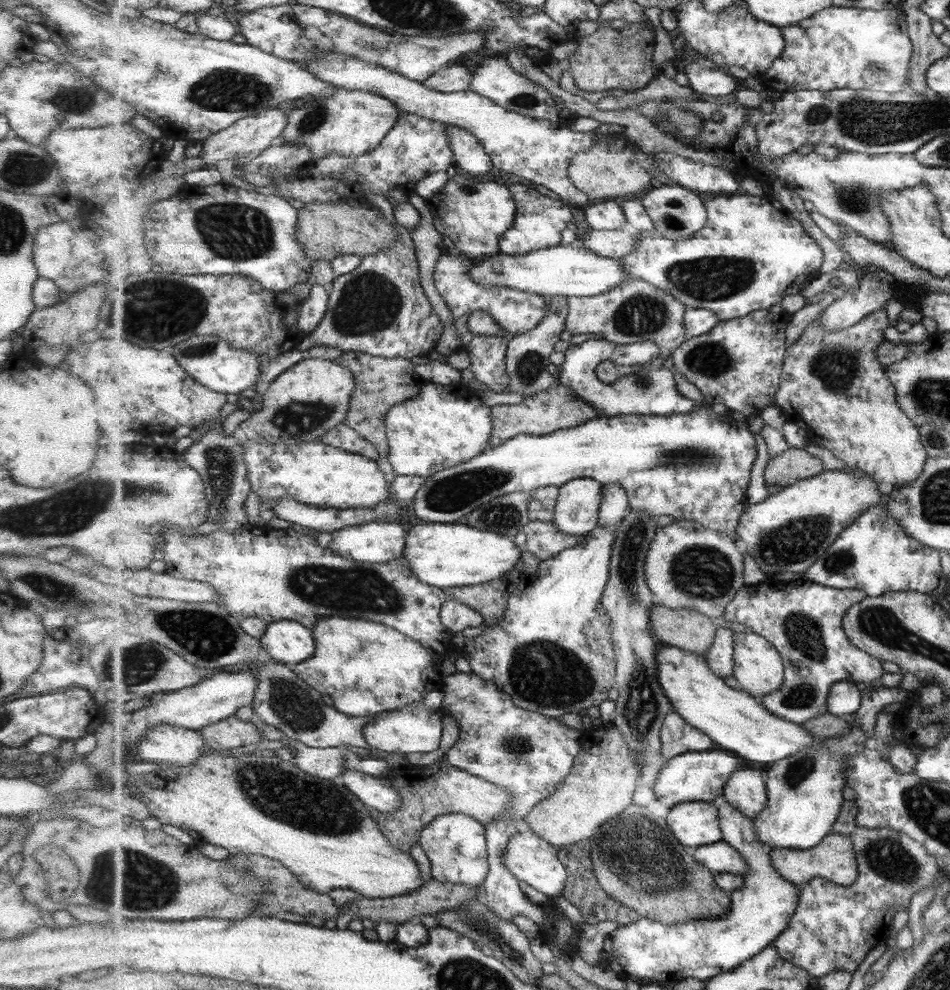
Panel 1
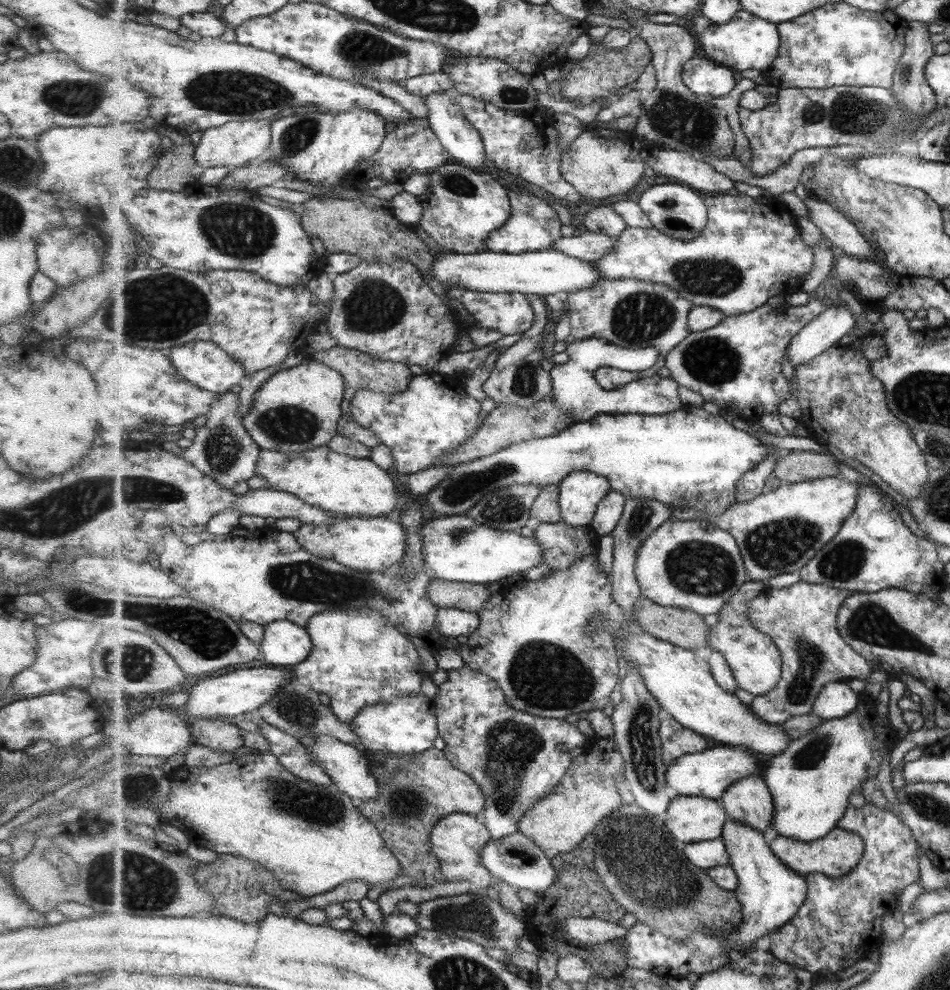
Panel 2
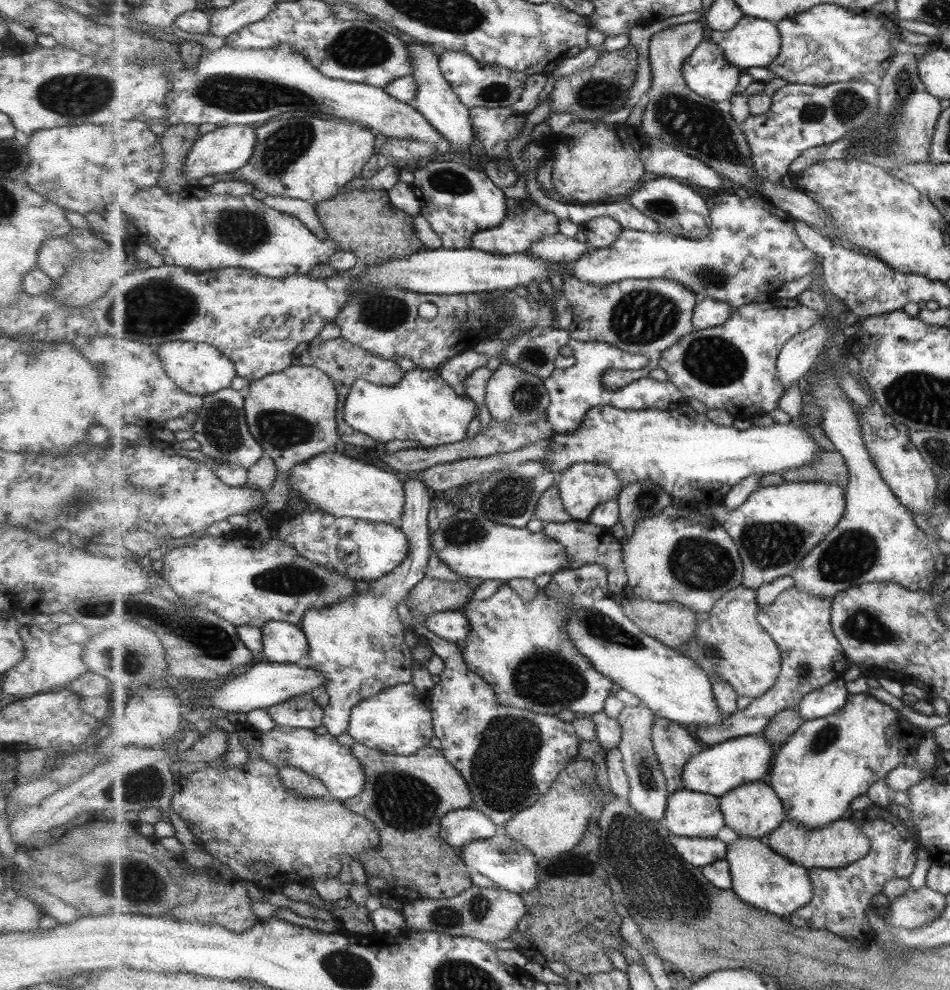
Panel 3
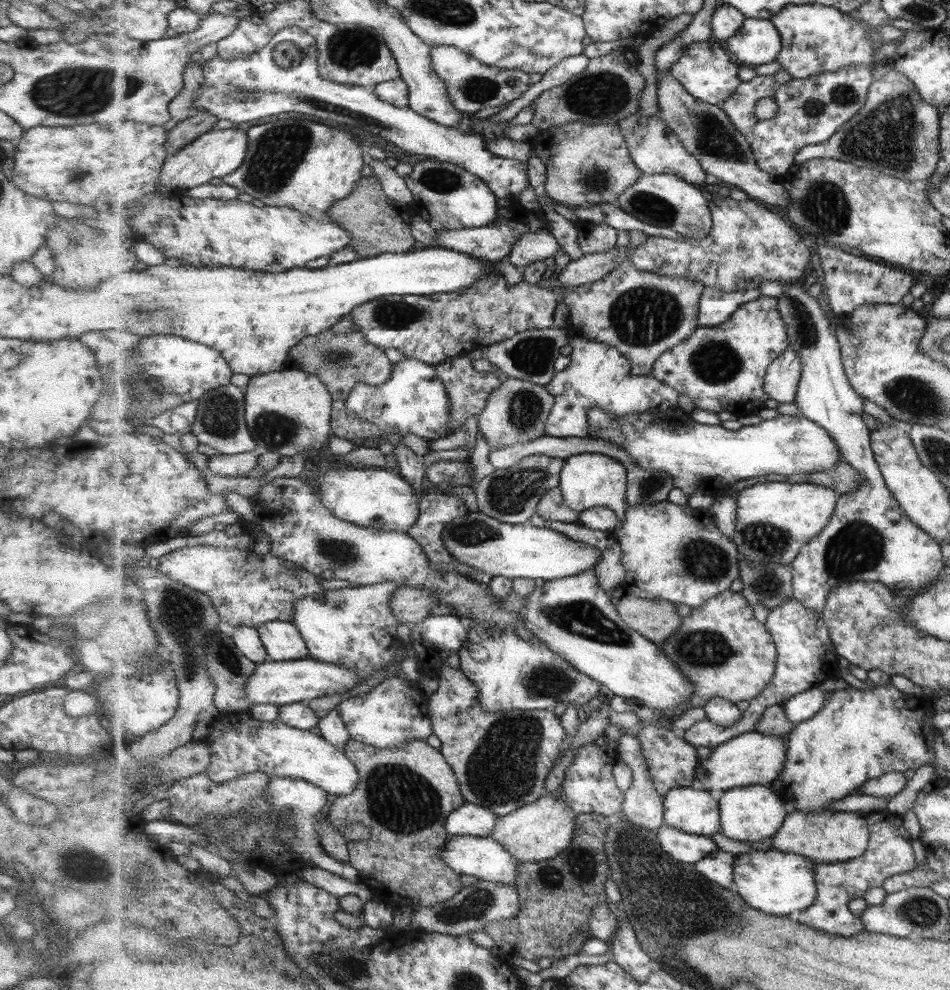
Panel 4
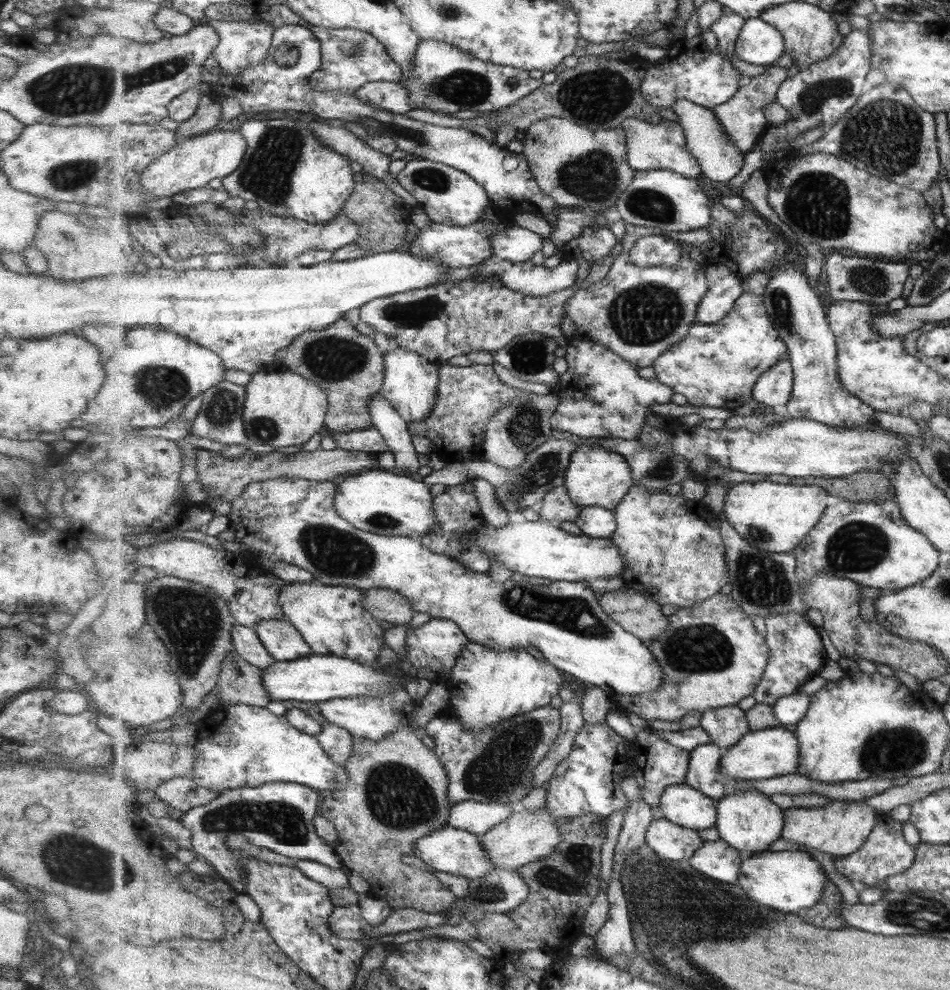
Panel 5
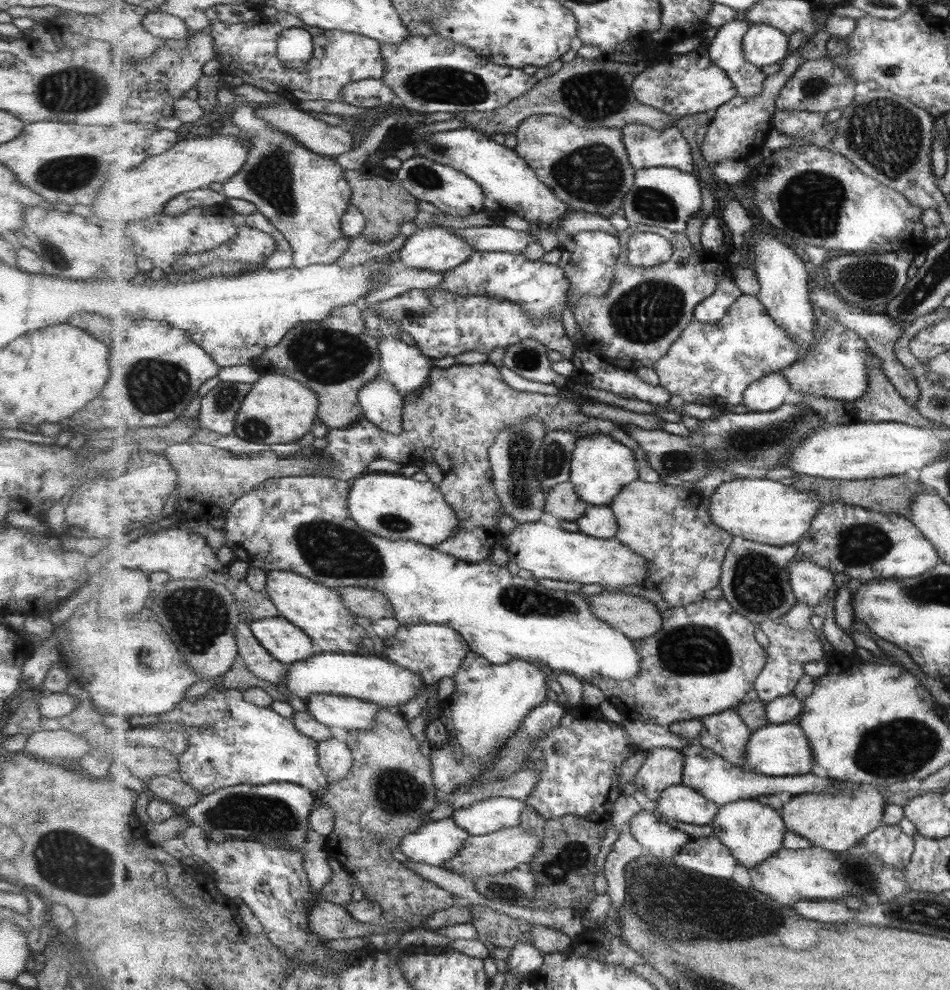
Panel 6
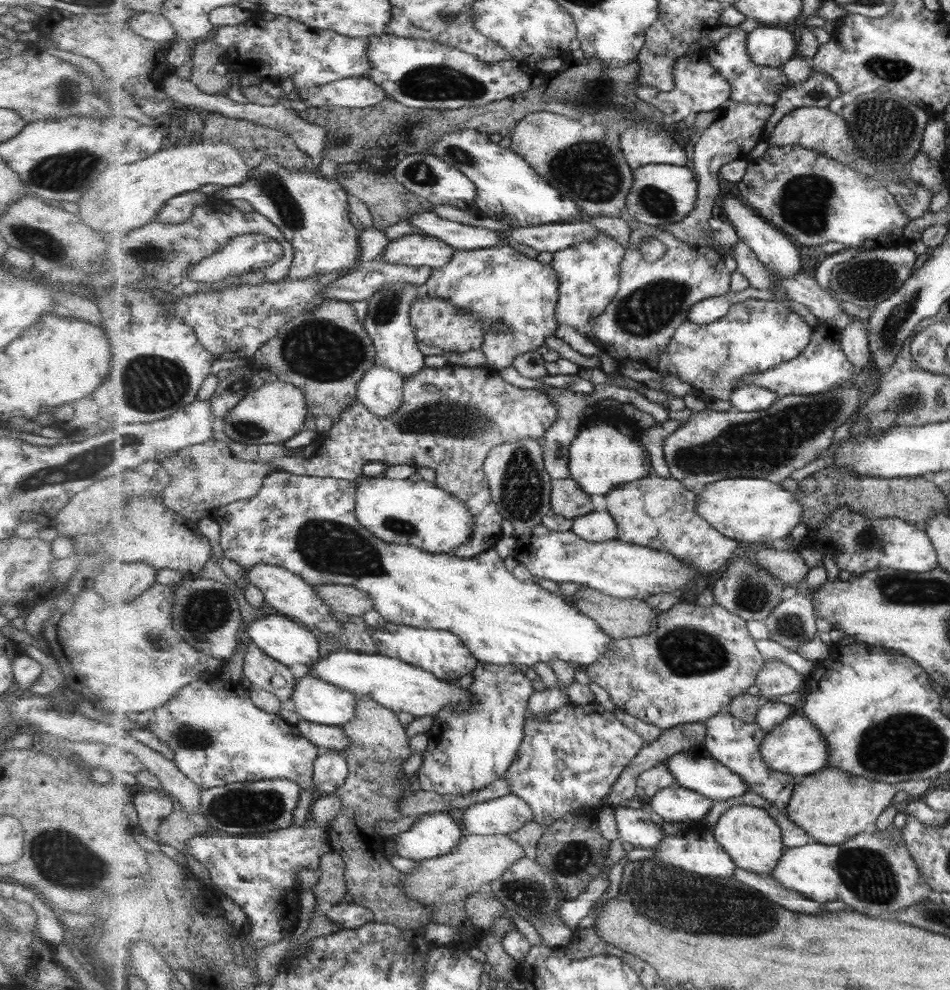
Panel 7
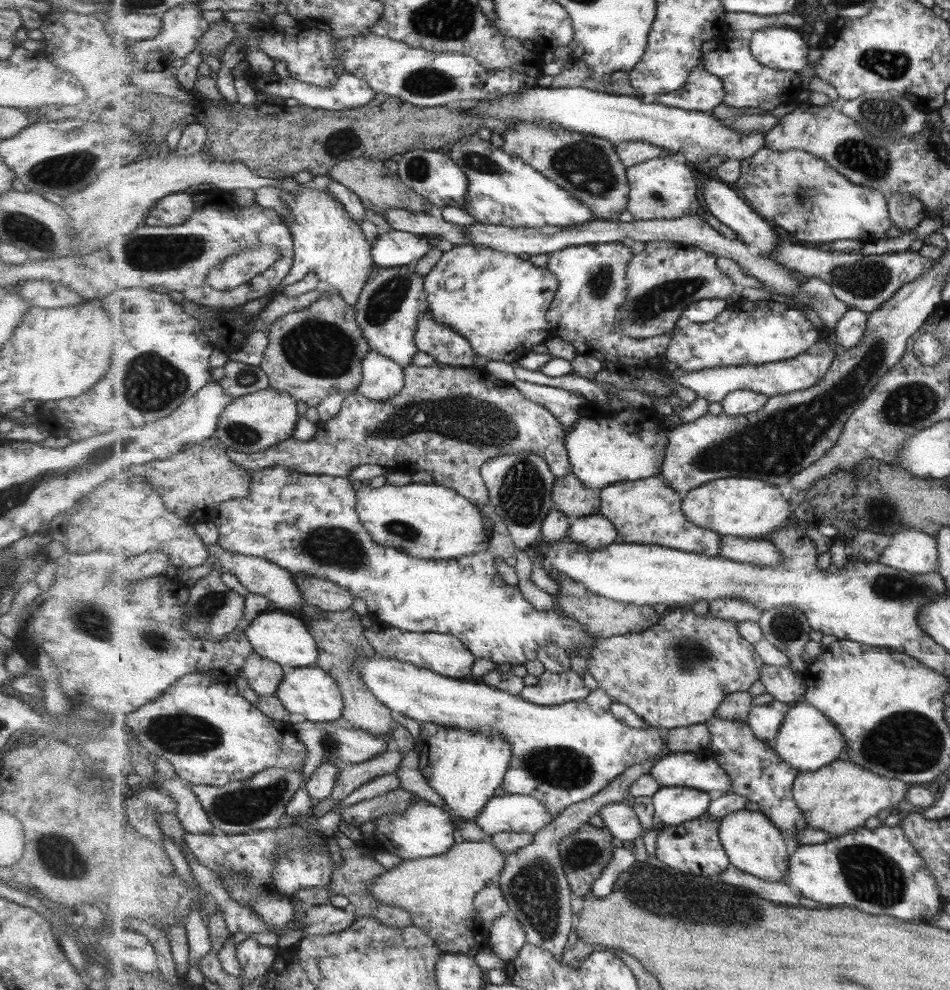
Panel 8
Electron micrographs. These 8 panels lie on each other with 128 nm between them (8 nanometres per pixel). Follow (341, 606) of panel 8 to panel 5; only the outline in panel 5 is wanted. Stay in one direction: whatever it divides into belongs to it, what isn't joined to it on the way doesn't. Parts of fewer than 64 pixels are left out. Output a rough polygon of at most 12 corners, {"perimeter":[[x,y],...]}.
{"perimeter":[[371,588],[364,606],[394,624],[415,618],[414,603],[399,591]]}

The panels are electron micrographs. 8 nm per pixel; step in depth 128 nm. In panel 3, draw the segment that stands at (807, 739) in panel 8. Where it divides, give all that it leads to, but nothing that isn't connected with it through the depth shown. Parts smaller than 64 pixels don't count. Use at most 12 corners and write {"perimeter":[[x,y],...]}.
{"perimeter":[[731,738],[691,757],[689,790],[723,797],[768,781],[778,746]]}

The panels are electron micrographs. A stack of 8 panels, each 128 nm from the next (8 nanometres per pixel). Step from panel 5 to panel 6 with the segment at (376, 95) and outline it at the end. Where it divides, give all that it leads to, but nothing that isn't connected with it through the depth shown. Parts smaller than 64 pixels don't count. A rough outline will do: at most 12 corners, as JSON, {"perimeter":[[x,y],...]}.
{"perimeter":[[383,79],[351,82],[343,102],[369,109],[403,108]]}

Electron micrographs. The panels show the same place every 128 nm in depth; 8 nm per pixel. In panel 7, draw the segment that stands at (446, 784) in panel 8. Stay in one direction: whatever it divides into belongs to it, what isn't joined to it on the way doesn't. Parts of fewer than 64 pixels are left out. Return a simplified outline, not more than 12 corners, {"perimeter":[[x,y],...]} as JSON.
{"perimeter":[[479,661],[471,711],[425,732],[419,788],[479,792],[518,758],[535,692]]}

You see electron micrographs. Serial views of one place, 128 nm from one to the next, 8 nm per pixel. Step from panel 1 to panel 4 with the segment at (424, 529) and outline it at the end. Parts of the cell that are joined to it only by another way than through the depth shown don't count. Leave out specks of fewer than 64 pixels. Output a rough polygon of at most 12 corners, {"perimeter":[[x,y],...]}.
{"perimeter":[[481,511],[443,531],[455,558],[507,578],[554,581],[604,562],[553,528]]}

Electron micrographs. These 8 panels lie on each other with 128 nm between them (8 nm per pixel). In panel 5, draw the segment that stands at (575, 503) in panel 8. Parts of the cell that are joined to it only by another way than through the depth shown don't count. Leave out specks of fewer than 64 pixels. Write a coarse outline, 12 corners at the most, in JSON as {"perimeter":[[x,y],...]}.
{"perimeter":[[567,486],[550,490],[538,506],[548,520],[576,522],[582,507]]}

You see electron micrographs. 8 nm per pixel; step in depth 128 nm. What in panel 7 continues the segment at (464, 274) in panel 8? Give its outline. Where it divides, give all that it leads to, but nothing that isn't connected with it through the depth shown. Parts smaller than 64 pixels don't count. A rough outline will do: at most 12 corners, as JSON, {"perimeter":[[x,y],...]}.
{"perimeter":[[503,244],[456,249],[423,287],[480,320],[500,370],[555,335],[559,275]]}

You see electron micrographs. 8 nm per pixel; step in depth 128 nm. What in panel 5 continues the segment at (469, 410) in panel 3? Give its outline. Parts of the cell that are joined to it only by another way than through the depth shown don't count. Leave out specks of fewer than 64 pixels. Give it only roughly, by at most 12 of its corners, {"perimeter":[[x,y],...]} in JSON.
{"perimeter":[[397,346],[381,399],[409,422],[437,404],[440,365]]}

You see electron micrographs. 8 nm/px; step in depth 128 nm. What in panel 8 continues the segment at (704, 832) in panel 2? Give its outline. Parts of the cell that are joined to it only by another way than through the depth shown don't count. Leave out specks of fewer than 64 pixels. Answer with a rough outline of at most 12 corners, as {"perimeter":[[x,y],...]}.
{"perimeter":[[685,786],[652,797],[665,826],[707,815],[714,795]]}

